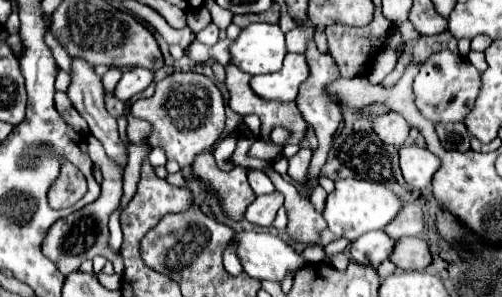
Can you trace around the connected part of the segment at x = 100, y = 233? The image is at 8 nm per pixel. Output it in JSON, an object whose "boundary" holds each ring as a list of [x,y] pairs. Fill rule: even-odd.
{"boundary":[[[87,136],[87,146],[89,146],[89,156],[93,160],[93,164],[103,172],[103,182],[101,182],[101,196],[87,204],[85,208],[69,214],[67,218],[61,218],[57,220],[49,232],[47,232],[47,238],[43,242],[43,254],[53,260],[59,270],[69,276],[71,272],[77,272],[81,262],[83,260],[93,260],[95,256],[103,256],[107,258],[107,262],[113,264],[115,272],[121,276],[123,274],[123,260],[117,252],[111,250],[109,246],[109,228],[107,228],[107,222],[109,222],[109,216],[113,214],[113,210],[119,206],[119,198],[121,198],[121,180],[123,180],[123,172],[121,168],[117,168],[117,164],[105,154],[105,150],[101,148],[101,142],[93,140],[93,136]]]}

